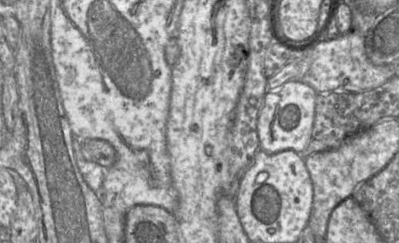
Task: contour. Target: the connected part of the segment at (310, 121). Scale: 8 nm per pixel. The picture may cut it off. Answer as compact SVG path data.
M302 80L288 81L281 89L268 90L257 122L260 150L267 153L278 153L283 150L303 153L314 126L317 96L318 93Z

